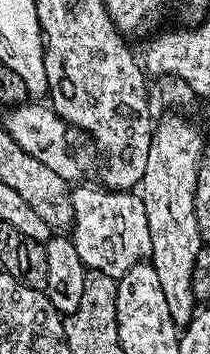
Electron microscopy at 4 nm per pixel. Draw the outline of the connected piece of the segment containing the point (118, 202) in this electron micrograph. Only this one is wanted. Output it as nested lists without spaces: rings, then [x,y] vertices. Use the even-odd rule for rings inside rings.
[[[103,186],[80,187],[72,191],[72,225],[70,238],[74,249],[78,249],[78,257],[82,257],[88,271],[97,271],[109,275],[111,279],[119,280],[135,263],[147,260],[152,253],[152,238],[150,225],[146,221],[146,205],[139,194],[132,191],[113,191]]]

